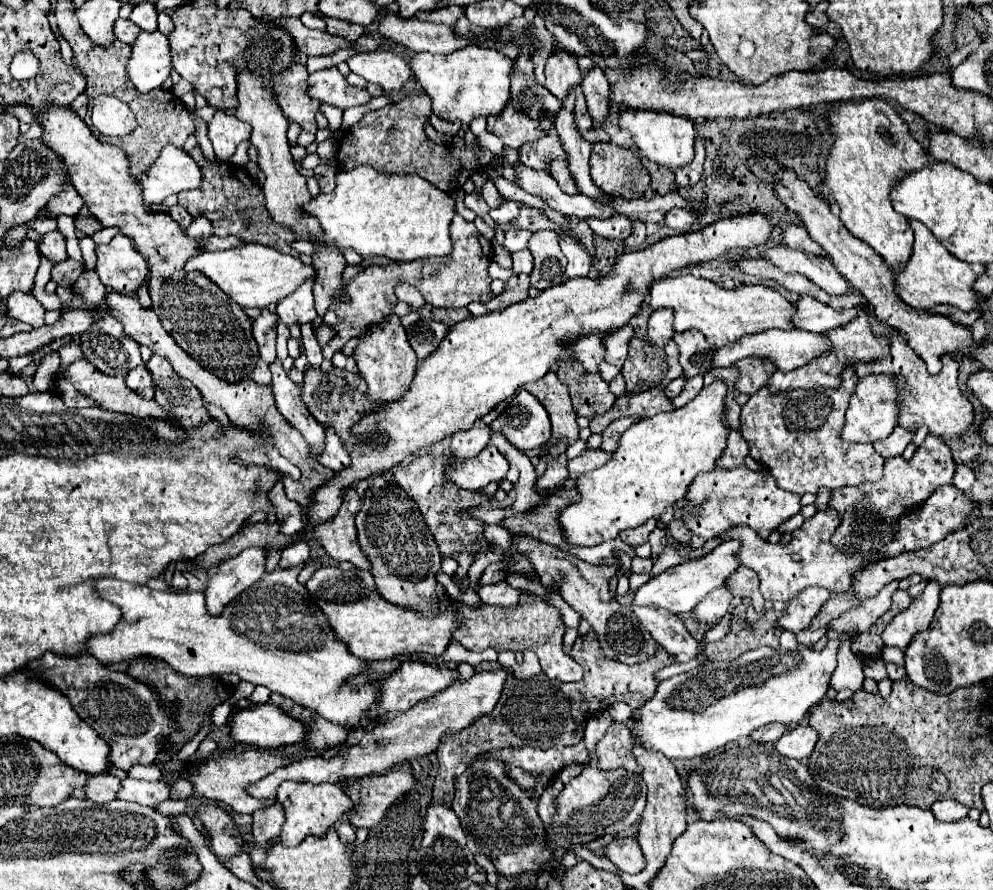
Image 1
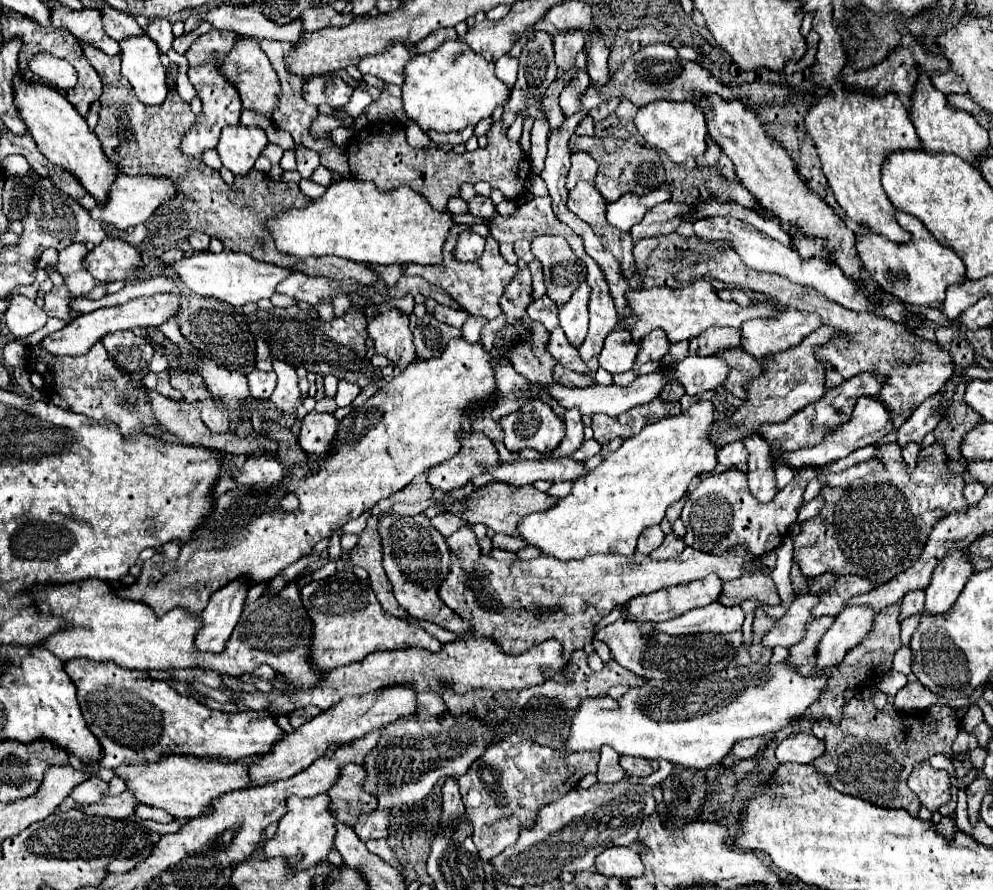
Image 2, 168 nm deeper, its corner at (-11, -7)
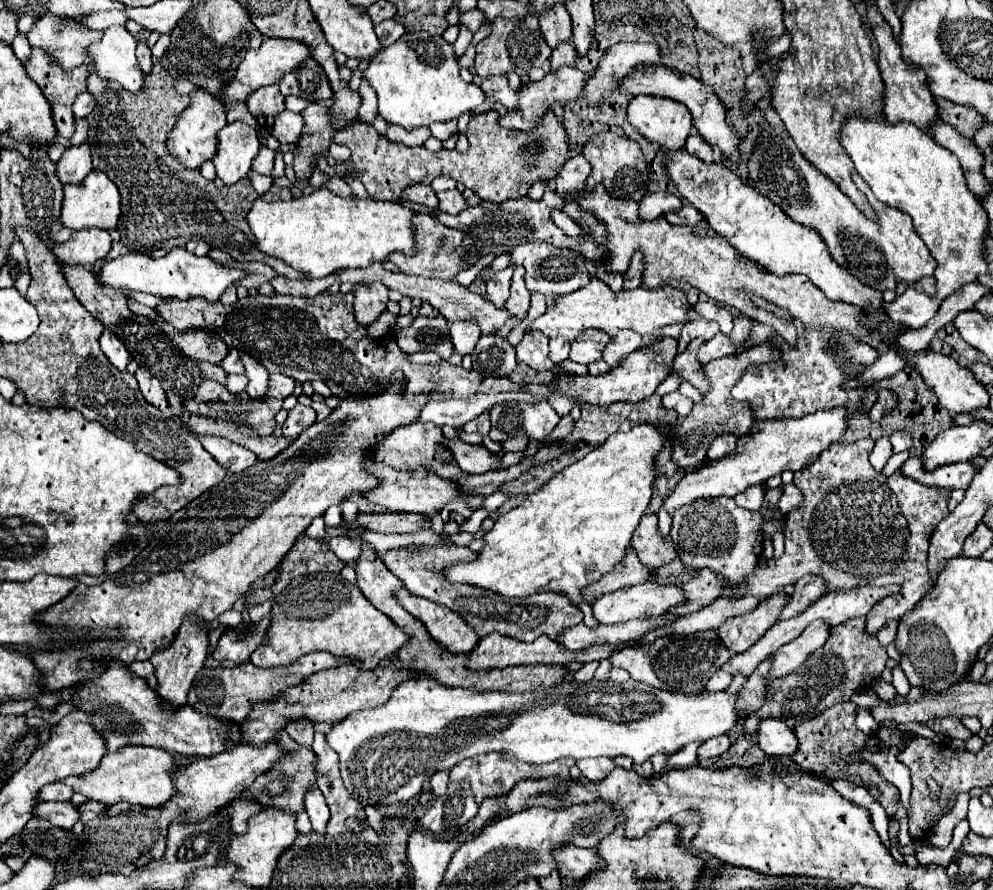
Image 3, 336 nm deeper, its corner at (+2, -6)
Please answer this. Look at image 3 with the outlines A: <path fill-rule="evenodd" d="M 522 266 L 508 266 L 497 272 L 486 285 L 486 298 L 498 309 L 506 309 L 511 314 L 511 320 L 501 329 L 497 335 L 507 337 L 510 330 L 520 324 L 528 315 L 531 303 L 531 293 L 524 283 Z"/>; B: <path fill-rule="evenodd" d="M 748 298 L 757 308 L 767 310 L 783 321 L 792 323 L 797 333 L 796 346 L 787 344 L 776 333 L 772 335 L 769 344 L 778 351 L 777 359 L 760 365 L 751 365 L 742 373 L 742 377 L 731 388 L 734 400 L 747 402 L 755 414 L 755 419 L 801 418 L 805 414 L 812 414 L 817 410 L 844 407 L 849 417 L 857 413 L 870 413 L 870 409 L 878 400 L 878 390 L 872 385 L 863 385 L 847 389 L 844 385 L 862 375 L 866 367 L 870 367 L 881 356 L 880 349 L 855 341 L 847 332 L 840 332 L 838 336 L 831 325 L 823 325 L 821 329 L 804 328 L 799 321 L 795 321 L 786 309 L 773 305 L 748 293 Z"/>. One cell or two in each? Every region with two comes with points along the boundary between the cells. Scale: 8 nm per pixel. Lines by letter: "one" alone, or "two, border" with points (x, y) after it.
A: two, border (514, 266), (509, 294), (504, 303), (505, 308)
B: one

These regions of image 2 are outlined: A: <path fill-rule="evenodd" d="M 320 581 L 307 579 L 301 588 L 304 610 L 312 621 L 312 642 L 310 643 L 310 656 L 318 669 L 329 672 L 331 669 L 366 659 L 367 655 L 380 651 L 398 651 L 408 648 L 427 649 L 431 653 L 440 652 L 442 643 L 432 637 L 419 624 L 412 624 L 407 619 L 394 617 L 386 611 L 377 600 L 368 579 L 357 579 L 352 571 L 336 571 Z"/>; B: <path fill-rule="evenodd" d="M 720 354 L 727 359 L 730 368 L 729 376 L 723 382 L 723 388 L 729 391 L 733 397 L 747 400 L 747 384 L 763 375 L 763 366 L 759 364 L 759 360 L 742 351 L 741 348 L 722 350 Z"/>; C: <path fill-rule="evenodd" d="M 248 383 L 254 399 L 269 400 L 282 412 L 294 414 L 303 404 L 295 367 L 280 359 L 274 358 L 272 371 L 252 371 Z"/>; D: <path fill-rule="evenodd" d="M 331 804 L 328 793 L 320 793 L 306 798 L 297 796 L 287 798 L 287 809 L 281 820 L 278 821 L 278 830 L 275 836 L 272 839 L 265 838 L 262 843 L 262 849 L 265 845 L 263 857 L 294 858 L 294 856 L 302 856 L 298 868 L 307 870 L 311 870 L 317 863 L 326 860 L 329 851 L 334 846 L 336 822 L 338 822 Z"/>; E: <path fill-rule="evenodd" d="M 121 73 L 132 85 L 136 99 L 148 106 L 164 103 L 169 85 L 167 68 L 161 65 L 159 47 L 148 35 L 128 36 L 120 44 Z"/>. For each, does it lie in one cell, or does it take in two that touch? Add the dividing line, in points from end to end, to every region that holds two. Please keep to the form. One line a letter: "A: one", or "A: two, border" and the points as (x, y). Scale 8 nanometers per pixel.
A: one
B: one
C: two, border (272, 370), (275, 374), (275, 385), (268, 399)
D: one
E: one

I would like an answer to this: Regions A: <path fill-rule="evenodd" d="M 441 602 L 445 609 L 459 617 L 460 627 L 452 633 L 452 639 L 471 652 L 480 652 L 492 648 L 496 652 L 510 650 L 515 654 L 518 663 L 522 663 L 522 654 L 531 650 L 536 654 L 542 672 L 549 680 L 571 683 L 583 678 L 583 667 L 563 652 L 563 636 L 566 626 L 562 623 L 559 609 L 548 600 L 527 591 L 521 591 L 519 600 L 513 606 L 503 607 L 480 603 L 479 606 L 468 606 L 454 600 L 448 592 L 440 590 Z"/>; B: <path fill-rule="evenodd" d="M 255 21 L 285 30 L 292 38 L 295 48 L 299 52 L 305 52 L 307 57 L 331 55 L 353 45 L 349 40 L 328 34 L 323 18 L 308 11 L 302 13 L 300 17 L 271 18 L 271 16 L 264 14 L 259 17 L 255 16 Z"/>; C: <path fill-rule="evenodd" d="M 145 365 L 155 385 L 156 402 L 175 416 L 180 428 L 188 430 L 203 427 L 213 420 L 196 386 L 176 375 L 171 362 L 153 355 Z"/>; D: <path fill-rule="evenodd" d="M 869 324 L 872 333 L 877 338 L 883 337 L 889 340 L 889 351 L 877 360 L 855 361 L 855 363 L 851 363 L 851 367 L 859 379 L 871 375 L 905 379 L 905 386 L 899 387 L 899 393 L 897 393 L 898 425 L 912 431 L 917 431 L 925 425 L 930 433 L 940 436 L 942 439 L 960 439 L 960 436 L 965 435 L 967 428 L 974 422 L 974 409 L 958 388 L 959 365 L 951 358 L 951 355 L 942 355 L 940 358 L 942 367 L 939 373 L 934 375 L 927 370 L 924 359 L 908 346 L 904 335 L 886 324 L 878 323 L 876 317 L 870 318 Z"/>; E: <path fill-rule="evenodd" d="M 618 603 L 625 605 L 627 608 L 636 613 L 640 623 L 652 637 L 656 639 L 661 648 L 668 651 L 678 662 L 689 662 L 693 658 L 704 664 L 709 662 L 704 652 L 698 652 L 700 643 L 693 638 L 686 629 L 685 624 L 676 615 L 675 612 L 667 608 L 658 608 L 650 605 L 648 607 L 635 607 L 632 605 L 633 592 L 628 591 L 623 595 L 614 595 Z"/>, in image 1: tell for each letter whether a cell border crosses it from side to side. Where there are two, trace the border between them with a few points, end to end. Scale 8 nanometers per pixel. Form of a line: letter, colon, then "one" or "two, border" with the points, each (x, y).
A: one
B: two, border (300, 17), (299, 19), (307, 27), (325, 31)
C: one
D: one
E: one

